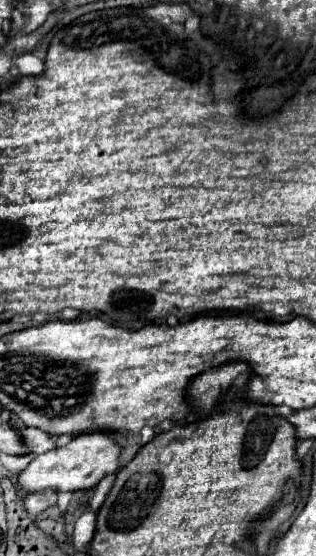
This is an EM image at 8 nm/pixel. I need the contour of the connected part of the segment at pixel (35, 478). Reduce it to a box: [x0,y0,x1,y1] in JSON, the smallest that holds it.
[19,432,123,492]

